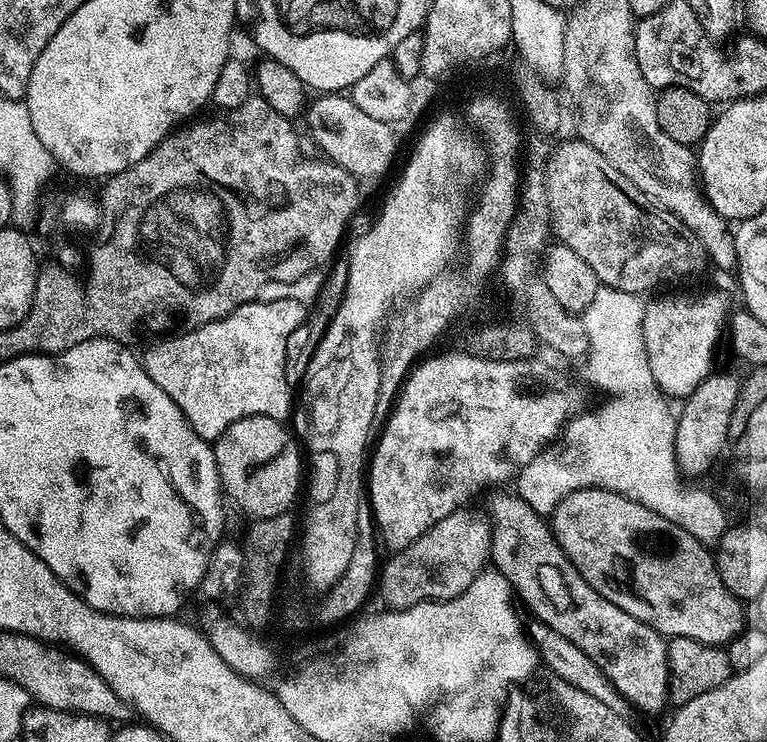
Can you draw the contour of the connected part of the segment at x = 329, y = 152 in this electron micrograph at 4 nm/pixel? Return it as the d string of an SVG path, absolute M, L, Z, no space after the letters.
M320 94L316 101L303 109L302 121L308 127L308 136L321 148L331 163L344 168L357 178L380 176L396 156L396 136L393 125L370 118L356 103L344 94Z

